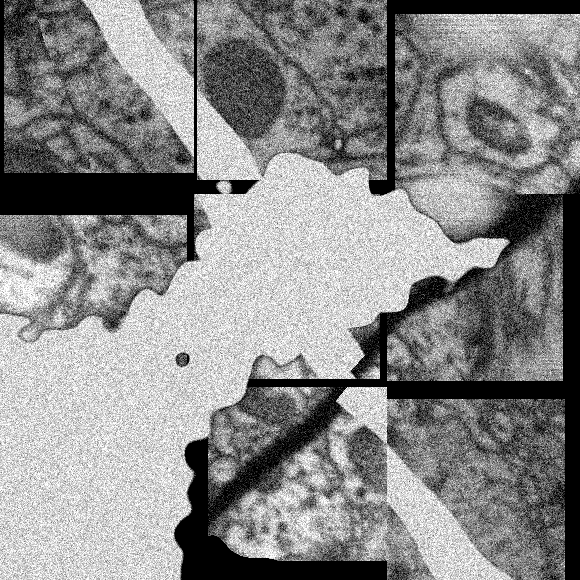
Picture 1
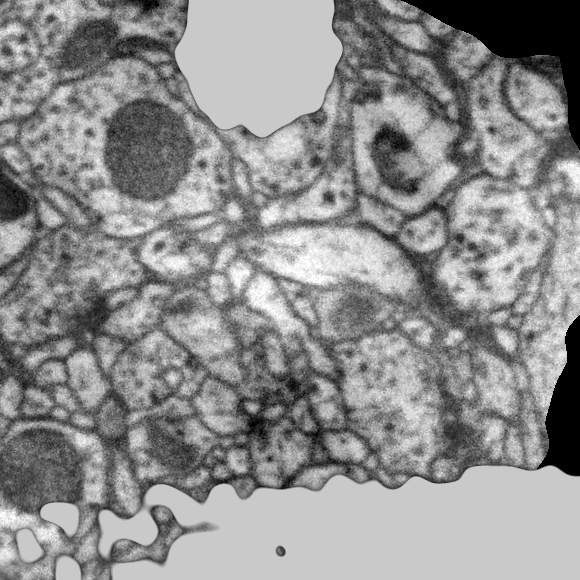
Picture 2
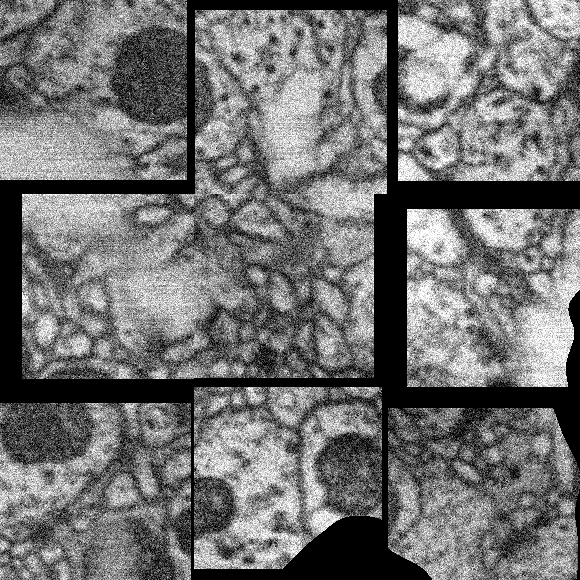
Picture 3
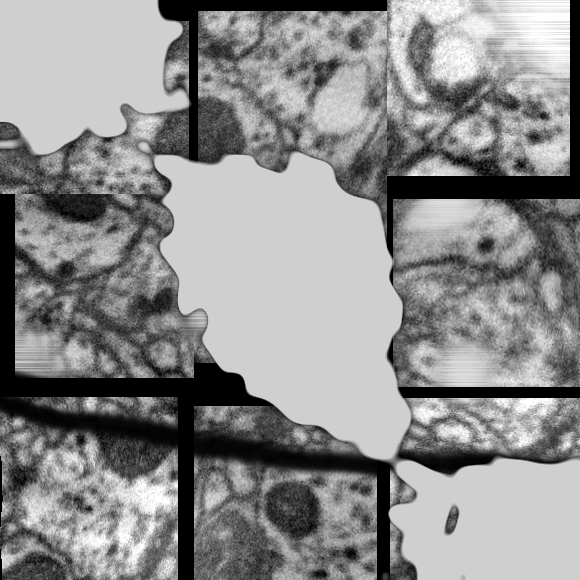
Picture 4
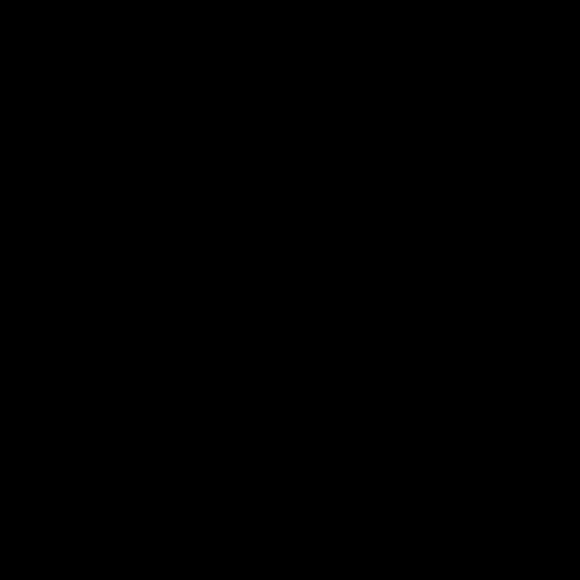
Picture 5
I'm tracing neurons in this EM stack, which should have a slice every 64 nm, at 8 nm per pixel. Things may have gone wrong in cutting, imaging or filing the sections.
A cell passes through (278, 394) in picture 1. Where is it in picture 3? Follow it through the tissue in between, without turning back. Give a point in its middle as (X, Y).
(168, 413)

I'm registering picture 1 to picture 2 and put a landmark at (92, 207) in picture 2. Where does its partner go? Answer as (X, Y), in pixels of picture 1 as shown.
(143, 167)

